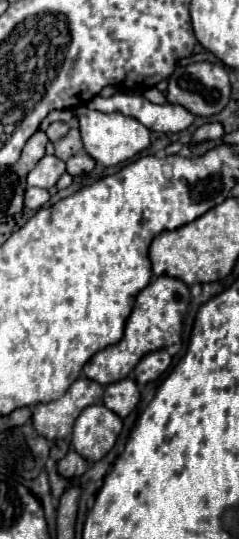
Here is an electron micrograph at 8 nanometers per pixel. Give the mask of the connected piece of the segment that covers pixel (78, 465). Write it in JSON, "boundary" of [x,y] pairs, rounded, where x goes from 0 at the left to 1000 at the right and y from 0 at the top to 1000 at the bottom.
{"boundary":[[[305,833],[238,859],[238,878],[272,889],[331,889],[372,870],[372,859],[331,848]]]}

